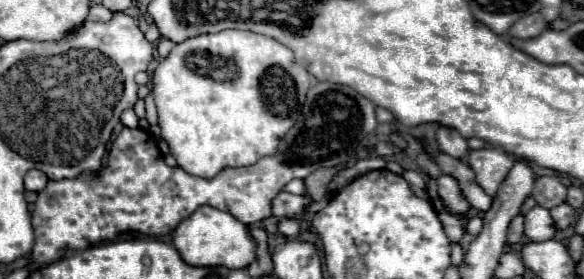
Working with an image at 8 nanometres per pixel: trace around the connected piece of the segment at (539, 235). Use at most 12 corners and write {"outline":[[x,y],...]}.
{"outline":[[536,205],[526,213],[524,233],[530,241],[556,235],[548,209]]}

